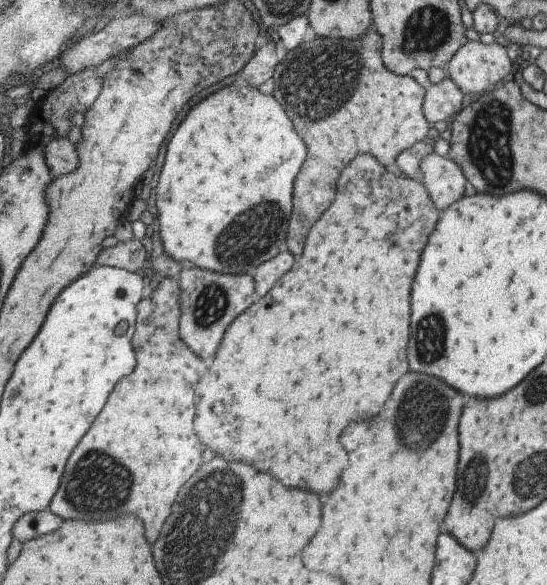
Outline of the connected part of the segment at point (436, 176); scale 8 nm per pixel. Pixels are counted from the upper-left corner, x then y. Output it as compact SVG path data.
M435 153L427 155L421 161L421 181L427 186L431 198L439 211L451 207L470 191L470 187L468 190L468 179L465 177L463 168L449 155L439 156Z

